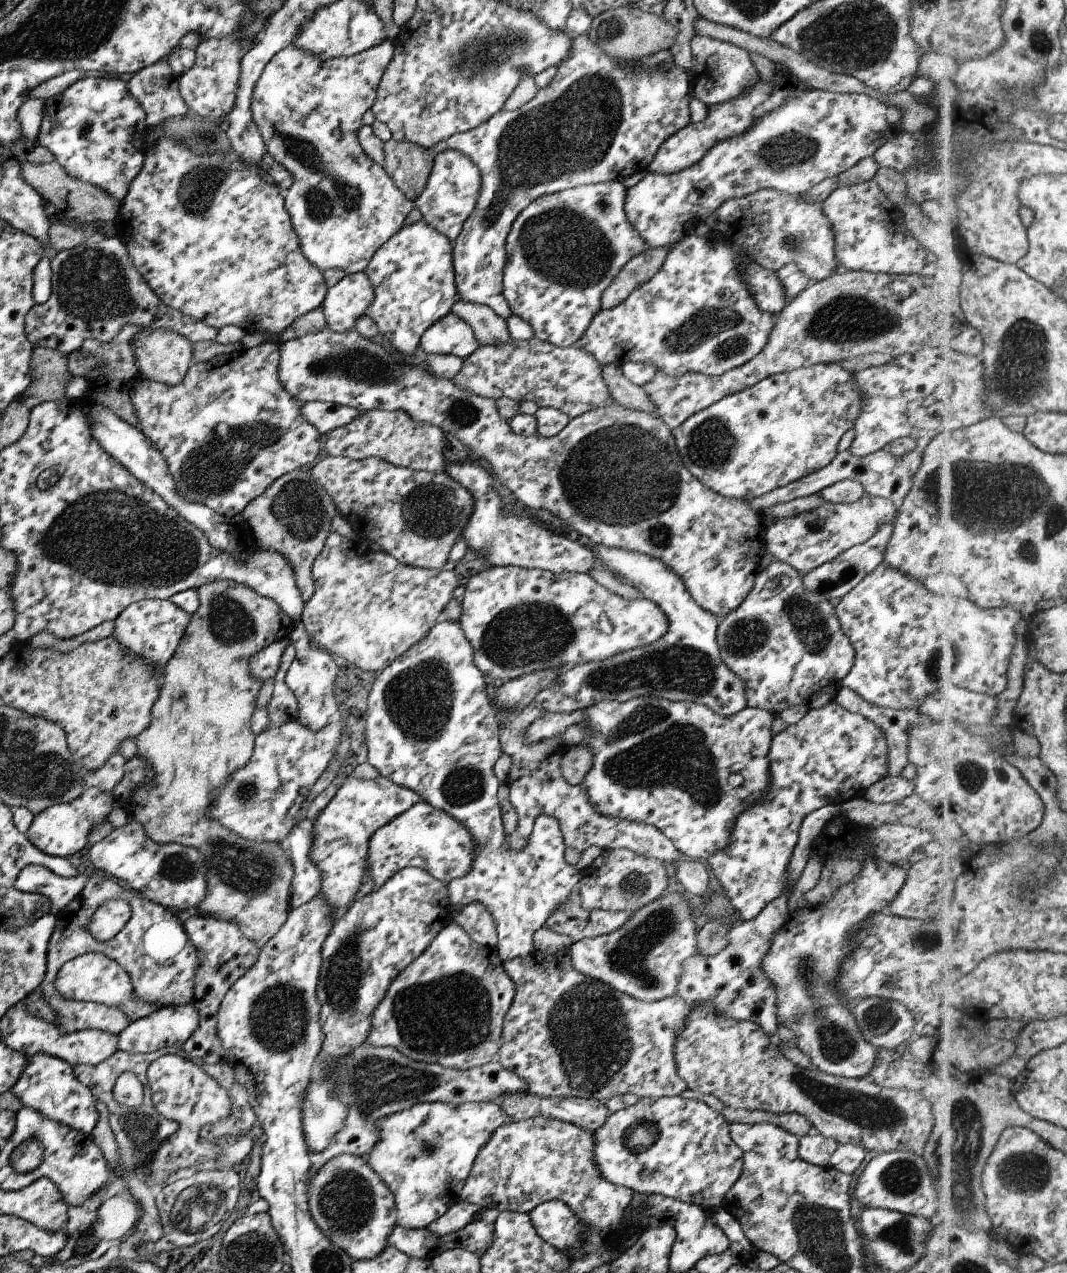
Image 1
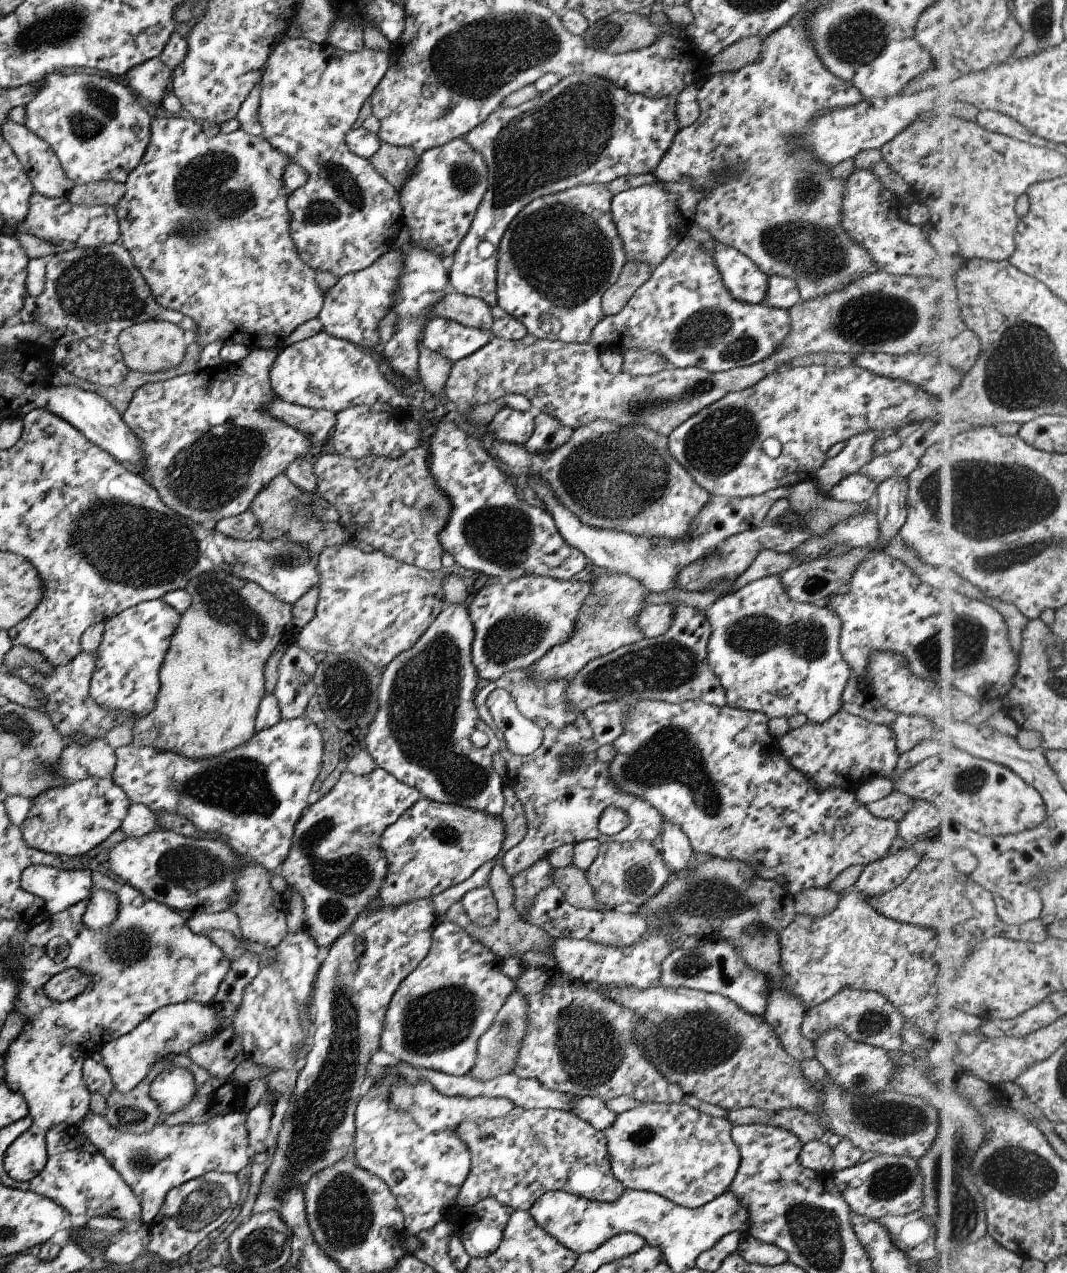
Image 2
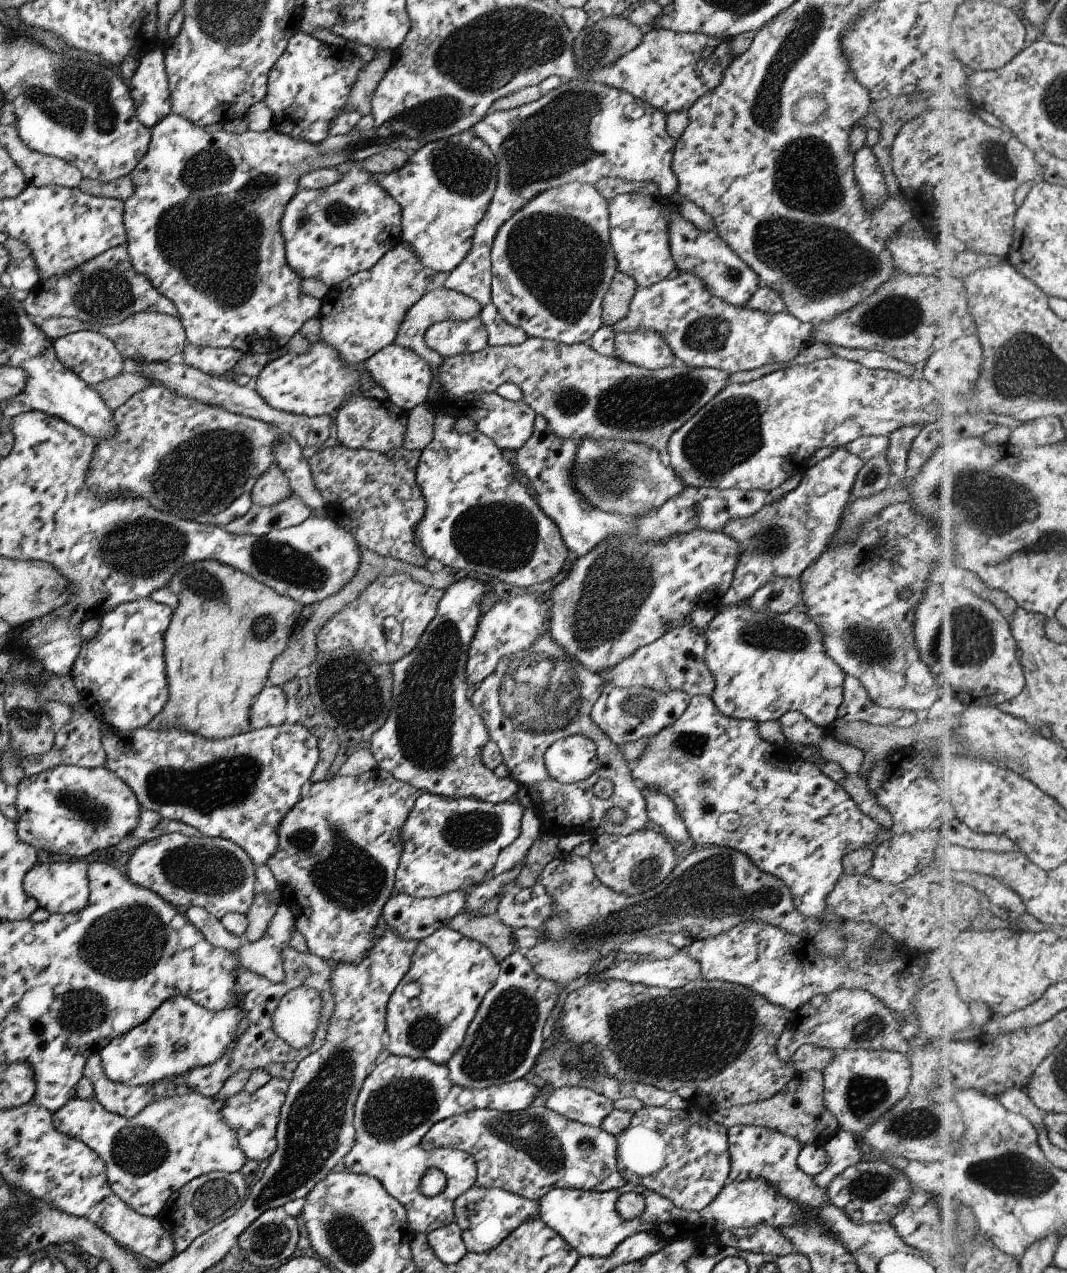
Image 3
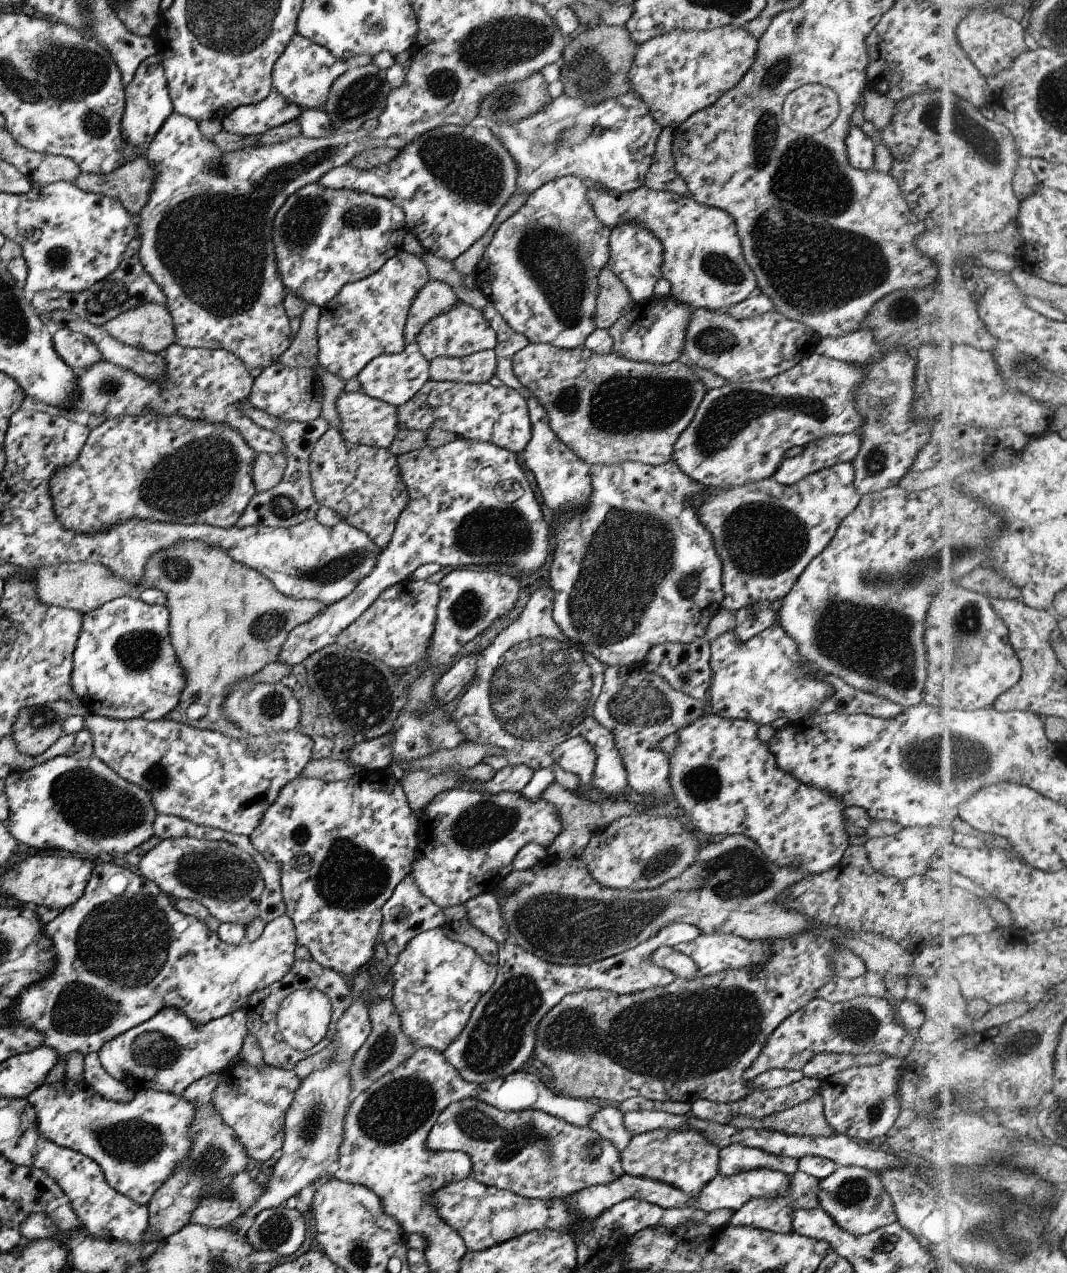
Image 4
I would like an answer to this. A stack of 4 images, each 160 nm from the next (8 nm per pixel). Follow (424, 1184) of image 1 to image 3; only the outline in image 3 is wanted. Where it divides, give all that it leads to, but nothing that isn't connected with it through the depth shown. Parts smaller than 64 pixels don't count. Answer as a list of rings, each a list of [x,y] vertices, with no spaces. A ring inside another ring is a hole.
[[[389,1055],[383,1062],[374,1065],[362,1082],[354,1102],[352,1116],[355,1129],[353,1146],[340,1161],[347,1172],[376,1178],[385,1192],[403,1206],[406,1212],[406,1223],[415,1234],[429,1233],[454,1222],[453,1208],[456,1206],[458,1196],[474,1184],[476,1166],[474,1158],[470,1154],[457,1150],[433,1149],[432,1151],[424,1151],[420,1147],[421,1137],[437,1121],[473,1109],[495,1109],[497,1112],[504,1113],[519,1112],[533,1102],[535,1096],[539,1094],[538,1091],[539,1087],[533,1083],[527,1083],[522,1078],[484,1089],[469,1089],[454,1085],[449,1080],[448,1068],[445,1065],[435,1064],[428,1058]],[[426,1168],[437,1168],[446,1178],[444,1190],[433,1197],[425,1197],[419,1191],[419,1181]]]

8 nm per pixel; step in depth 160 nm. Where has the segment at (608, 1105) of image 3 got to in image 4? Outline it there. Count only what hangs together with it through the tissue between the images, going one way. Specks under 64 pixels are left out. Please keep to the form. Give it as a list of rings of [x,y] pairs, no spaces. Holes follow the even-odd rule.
[[[617,1105],[600,1107],[600,1109],[589,1116],[588,1124],[599,1136],[612,1142],[613,1146],[621,1152],[630,1141],[632,1134],[625,1130],[622,1123],[622,1112]]]

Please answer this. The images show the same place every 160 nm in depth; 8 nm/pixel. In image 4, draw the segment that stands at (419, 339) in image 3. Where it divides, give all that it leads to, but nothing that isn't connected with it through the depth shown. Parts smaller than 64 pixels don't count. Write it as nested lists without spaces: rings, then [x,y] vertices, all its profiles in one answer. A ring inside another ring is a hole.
[[[429,279],[417,290],[409,305],[403,327],[403,338],[408,348],[413,348],[416,334],[437,314],[450,309],[458,300],[453,287],[447,283]]]

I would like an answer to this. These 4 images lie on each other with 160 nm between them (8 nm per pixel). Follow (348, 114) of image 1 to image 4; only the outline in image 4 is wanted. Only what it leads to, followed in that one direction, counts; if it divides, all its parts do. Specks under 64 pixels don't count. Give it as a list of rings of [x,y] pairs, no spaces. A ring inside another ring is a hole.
[[[295,34],[273,63],[272,90],[286,101],[300,106],[300,112],[303,109],[321,109],[333,80],[351,65],[352,63],[336,59],[326,48]],[[315,182],[298,188],[283,201],[274,214],[270,233],[276,269],[287,292],[321,308],[345,283],[372,275],[388,258],[401,252],[407,228],[402,210],[389,199],[351,189],[326,189]]]

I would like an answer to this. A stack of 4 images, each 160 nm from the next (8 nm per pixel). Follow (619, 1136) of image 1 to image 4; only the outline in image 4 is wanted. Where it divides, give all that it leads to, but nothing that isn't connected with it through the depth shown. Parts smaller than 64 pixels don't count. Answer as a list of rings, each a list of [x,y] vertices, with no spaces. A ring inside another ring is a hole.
[[[688,1127],[657,1129],[632,1135],[620,1152],[620,1165],[625,1174],[658,1180],[674,1186],[683,1194],[696,1195],[709,1180],[718,1175],[719,1149],[701,1133]]]

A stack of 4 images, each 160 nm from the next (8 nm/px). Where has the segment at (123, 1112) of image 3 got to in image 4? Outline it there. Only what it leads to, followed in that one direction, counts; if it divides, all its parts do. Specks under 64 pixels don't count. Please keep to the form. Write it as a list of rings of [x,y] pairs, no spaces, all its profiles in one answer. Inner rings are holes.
[[[96,1052],[87,1053],[82,1057],[81,1076],[83,1082],[91,1087],[101,1098],[125,1102],[134,1095],[133,1091],[130,1091],[124,1084],[111,1078],[103,1070]]]

